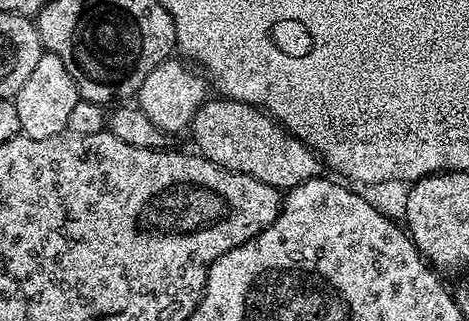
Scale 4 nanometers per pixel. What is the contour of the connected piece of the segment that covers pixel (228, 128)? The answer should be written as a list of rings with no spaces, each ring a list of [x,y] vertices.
[[[222,96],[208,97],[193,116],[190,134],[195,141],[194,149],[202,157],[235,174],[253,176],[253,180],[261,180],[280,192],[291,190],[300,180],[301,144],[297,144],[297,137],[255,106]]]

